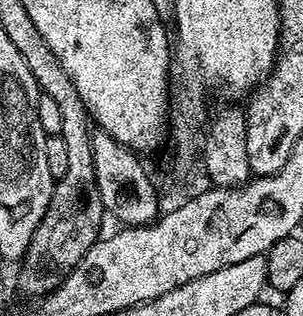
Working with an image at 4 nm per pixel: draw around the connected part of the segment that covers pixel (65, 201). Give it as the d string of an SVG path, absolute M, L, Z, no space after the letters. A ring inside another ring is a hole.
M58 61L54 67L47 67L41 74L31 73L39 84L42 93L57 102L61 111L61 131L59 137L65 139L69 150L69 171L58 178L47 213L41 219L37 231L31 237L27 254L21 258L19 269L19 289L27 299L38 299L51 293L65 278L84 264L89 247L99 240L99 217L95 213L79 213L79 204L89 195L95 193L95 168L91 150L92 122L87 116L85 103L73 87L73 79L65 75L65 67ZM23 265L23 266L22 266Z

